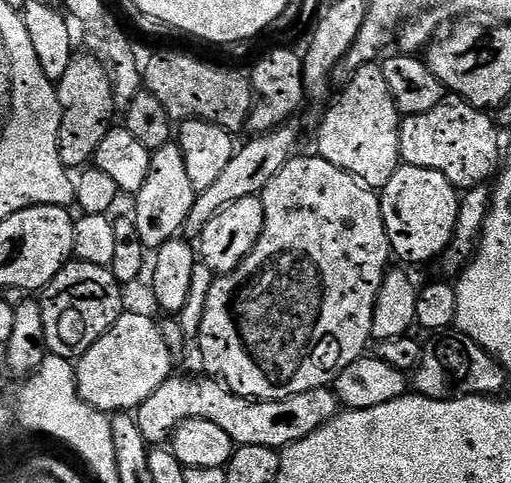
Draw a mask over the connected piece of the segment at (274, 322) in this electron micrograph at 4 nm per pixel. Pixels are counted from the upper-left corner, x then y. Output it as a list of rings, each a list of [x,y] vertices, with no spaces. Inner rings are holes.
[[[319,155],[300,156],[293,156],[292,160],[285,163],[282,171],[278,171],[278,175],[274,175],[274,179],[270,179],[263,193],[259,194],[260,201],[264,205],[264,230],[254,251],[250,251],[250,255],[233,273],[217,276],[210,287],[210,295],[206,295],[206,311],[198,338],[200,357],[204,360],[203,372],[209,378],[219,379],[239,397],[253,401],[281,401],[294,395],[302,395],[302,391],[331,386],[336,377],[342,375],[346,367],[350,367],[350,363],[365,356],[367,349],[364,348],[372,341],[374,307],[378,293],[394,257],[386,223],[382,219],[382,207],[377,190],[369,189],[363,181],[342,171],[342,167],[334,167],[334,163],[322,159]]]

